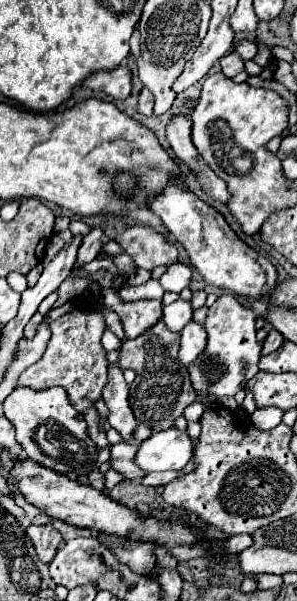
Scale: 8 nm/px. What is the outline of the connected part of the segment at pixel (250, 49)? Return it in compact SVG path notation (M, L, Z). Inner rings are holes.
M243 39L243 41L239 41L239 43L235 45L235 51L237 51L245 61L249 61L249 59L253 59L253 57L257 55L257 43Z

